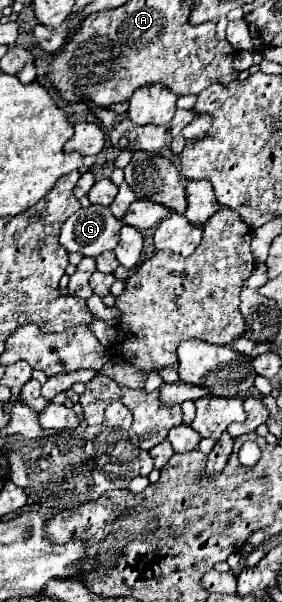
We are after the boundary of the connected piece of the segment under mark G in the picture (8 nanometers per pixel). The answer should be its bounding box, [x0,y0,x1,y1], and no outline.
[59,206,123,256]

